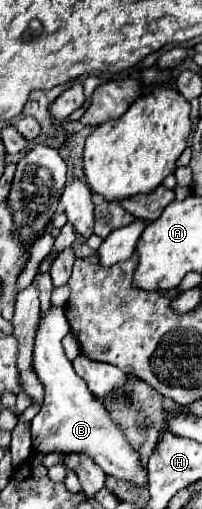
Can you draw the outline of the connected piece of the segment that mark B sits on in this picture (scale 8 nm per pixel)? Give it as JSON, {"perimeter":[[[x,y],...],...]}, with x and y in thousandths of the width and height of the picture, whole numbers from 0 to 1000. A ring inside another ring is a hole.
{"perimeter":[[[248,605],[208,617],[198,644],[168,668],[168,727],[218,754],[218,794],[208,806],[158,821],[158,880],[238,892],[238,888],[396,888],[455,900],[525,935],[564,935],[584,943],[644,943],[683,959],[733,951],[733,923],[713,923],[693,908],[693,892],[653,880],[614,849],[554,829],[545,809],[515,802],[495,786],[436,766],[426,750],[366,731],[356,711],[327,703],[307,684],[307,664],[347,652],[337,629],[307,605]]]}

